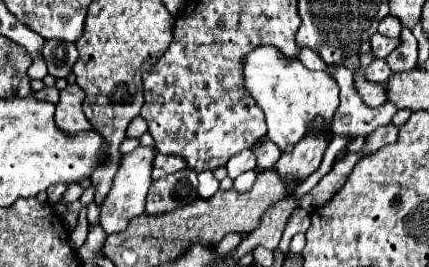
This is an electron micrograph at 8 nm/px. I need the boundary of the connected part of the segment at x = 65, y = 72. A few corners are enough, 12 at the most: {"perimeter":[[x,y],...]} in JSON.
{"perimeter":[[52,39],[44,59],[52,77],[68,77],[78,59],[74,43]]}

